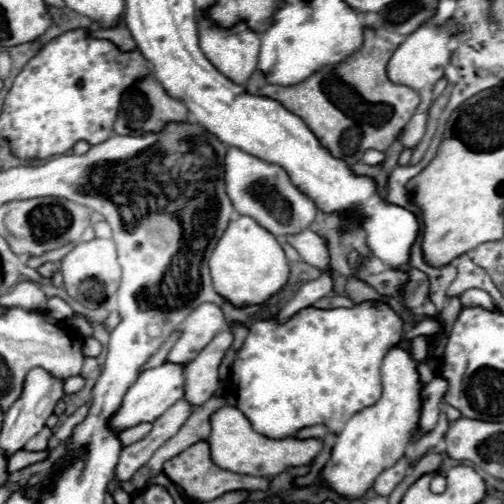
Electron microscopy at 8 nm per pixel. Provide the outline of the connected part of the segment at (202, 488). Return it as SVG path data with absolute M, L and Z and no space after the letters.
M198 441L196 445L188 447L186 451L182 451L180 455L168 459L164 463L164 473L176 483L180 485L188 497L196 499L196 501L214 501L220 495L228 493L228 491L254 491L254 489L266 489L268 487L268 479L264 477L252 477L252 475L238 475L232 471L224 471L220 467L216 467L210 459L210 447L206 441Z

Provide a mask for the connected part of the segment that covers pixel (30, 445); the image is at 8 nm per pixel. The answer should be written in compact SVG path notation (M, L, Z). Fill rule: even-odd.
M44 427L36 437L32 437L32 439L24 445L24 449L26 449L26 451L44 451L46 445L48 445L50 435L52 435L52 431L50 431L48 427Z

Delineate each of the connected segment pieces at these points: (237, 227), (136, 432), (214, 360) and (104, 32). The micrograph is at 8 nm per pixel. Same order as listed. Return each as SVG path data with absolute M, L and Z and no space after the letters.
M240 215L236 221L230 221L224 237L218 241L210 257L210 271L214 289L236 307L264 303L270 295L286 285L290 273L288 259L276 237L260 227L252 217L244 215Z
M140 423L140 425L134 425L132 429L124 429L122 433L120 433L120 441L122 441L122 445L126 447L126 445L132 445L132 443L136 443L136 441L140 441L142 437L146 437L146 433L152 429L152 423Z
M228 329L220 331L202 351L186 363L184 375L186 375L186 401L194 407L204 405L218 387L218 367L224 357L224 353L232 345L232 333Z
M120 23L118 27L112 27L112 29L98 29L98 31L90 31L88 33L90 37L96 37L96 39L106 39L106 41L112 41L120 51L136 51L136 43L132 41L132 35L128 33L128 29L124 27L124 23Z

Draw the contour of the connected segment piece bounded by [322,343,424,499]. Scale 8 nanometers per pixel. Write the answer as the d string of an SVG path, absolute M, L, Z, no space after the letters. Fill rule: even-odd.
M398 343L392 349L388 349L380 367L380 375L380 401L356 413L346 423L346 427L336 435L332 457L322 471L324 483L350 499L364 495L372 487L374 479L404 455L408 443L418 433L418 419L422 409L420 391L424 385L420 385L418 361L410 353L410 343Z

